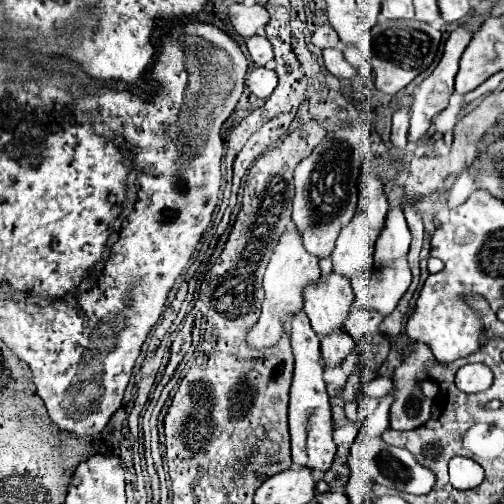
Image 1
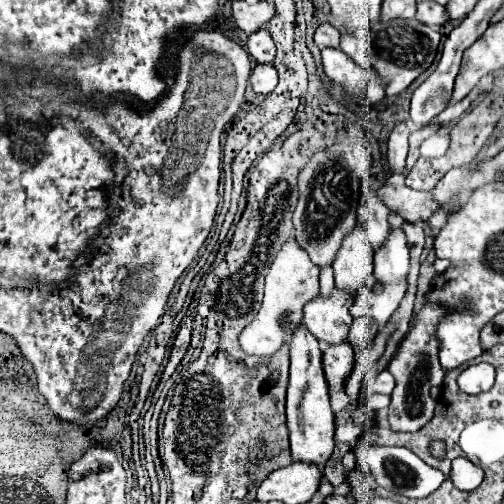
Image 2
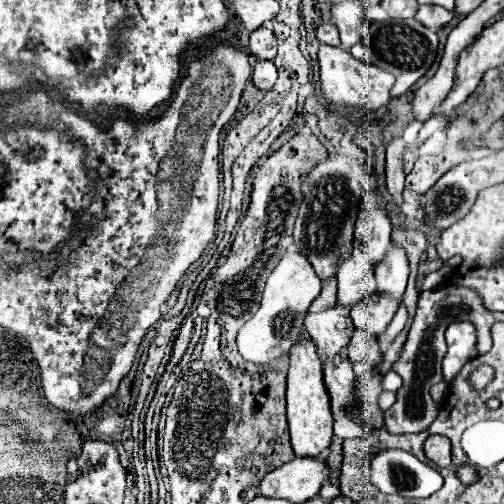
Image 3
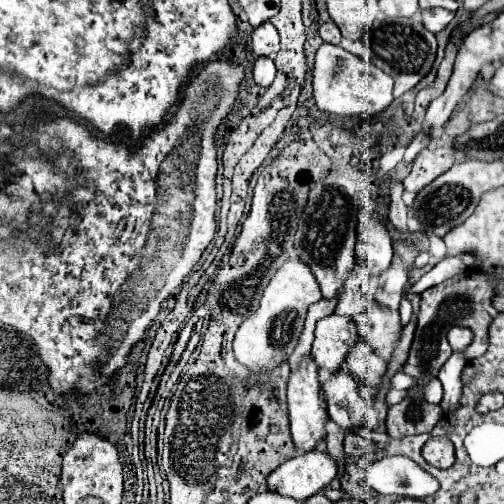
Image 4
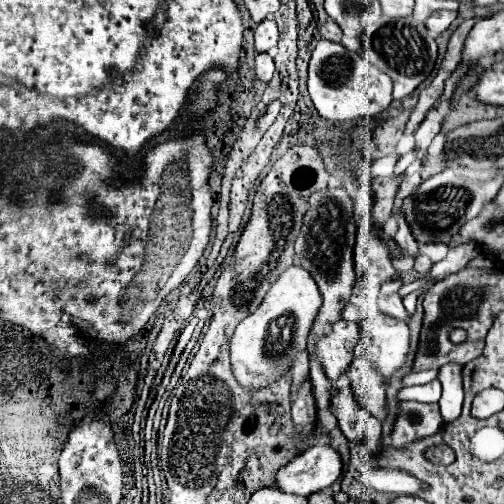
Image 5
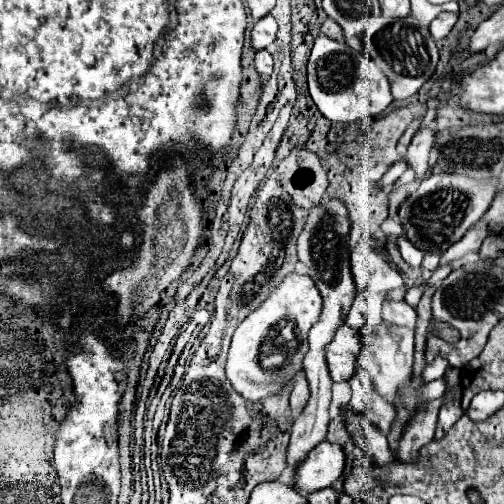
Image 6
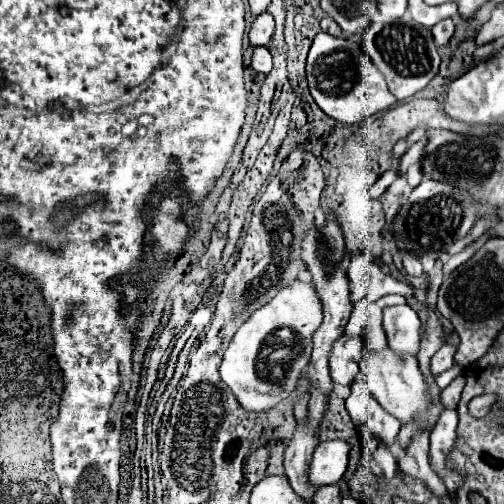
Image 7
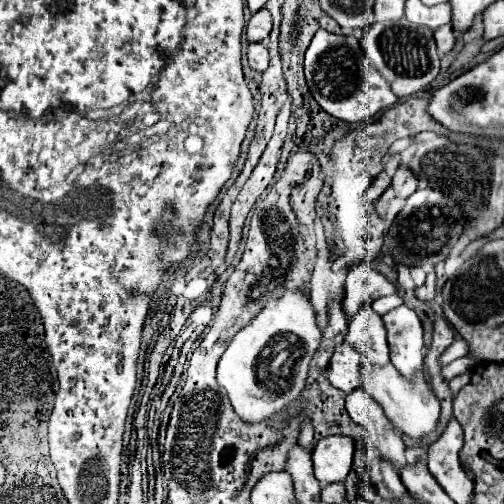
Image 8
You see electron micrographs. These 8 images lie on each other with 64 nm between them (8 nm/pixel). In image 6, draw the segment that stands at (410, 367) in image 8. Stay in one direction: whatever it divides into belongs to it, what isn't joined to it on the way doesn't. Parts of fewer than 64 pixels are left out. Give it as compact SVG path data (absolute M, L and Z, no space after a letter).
M384 302L382 304L382 318L386 324L406 326L412 332L416 330L416 312L406 302Z

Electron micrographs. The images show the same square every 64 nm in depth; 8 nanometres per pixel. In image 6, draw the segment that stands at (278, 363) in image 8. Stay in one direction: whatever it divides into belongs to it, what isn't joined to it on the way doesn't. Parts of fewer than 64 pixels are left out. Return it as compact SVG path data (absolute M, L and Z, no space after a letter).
M290 274L284 278L284 282L268 296L268 300L248 314L244 322L236 328L232 336L232 344L228 350L228 360L226 360L226 378L234 386L234 390L244 396L244 400L256 404L262 402L268 396L278 394L288 382L294 380L294 376L302 370L302 360L308 352L308 332L312 324L320 318L320 308L322 308L322 296L318 288L314 286L310 276L300 276L300 274Z

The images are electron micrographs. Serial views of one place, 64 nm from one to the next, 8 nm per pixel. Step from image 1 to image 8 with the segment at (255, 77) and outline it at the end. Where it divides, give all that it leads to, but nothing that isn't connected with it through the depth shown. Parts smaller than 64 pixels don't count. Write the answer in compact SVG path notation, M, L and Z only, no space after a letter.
M250 42L248 44L248 64L250 68L262 72L268 66L268 50L260 42Z

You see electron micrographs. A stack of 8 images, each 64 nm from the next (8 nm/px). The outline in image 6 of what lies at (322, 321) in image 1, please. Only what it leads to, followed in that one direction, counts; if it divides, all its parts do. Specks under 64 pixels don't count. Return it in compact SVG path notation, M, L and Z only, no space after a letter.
M348 326L338 328L334 340L326 346L326 362L334 382L346 382L356 372L360 354L360 332Z

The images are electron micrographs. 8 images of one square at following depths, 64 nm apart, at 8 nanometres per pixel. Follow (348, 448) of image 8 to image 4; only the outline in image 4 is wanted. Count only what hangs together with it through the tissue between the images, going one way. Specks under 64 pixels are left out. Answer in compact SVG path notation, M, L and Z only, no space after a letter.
M312 450L286 460L268 476L268 488L296 500L306 500L312 494L328 488L338 474L338 464L328 452Z

